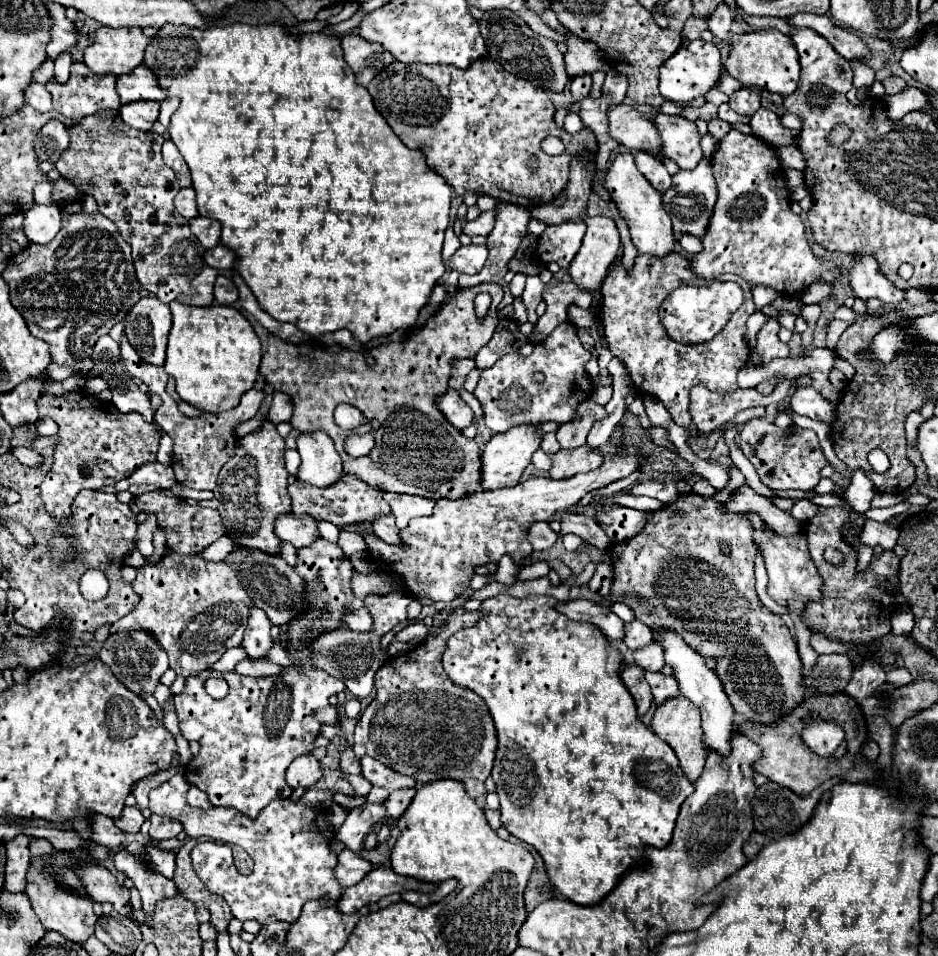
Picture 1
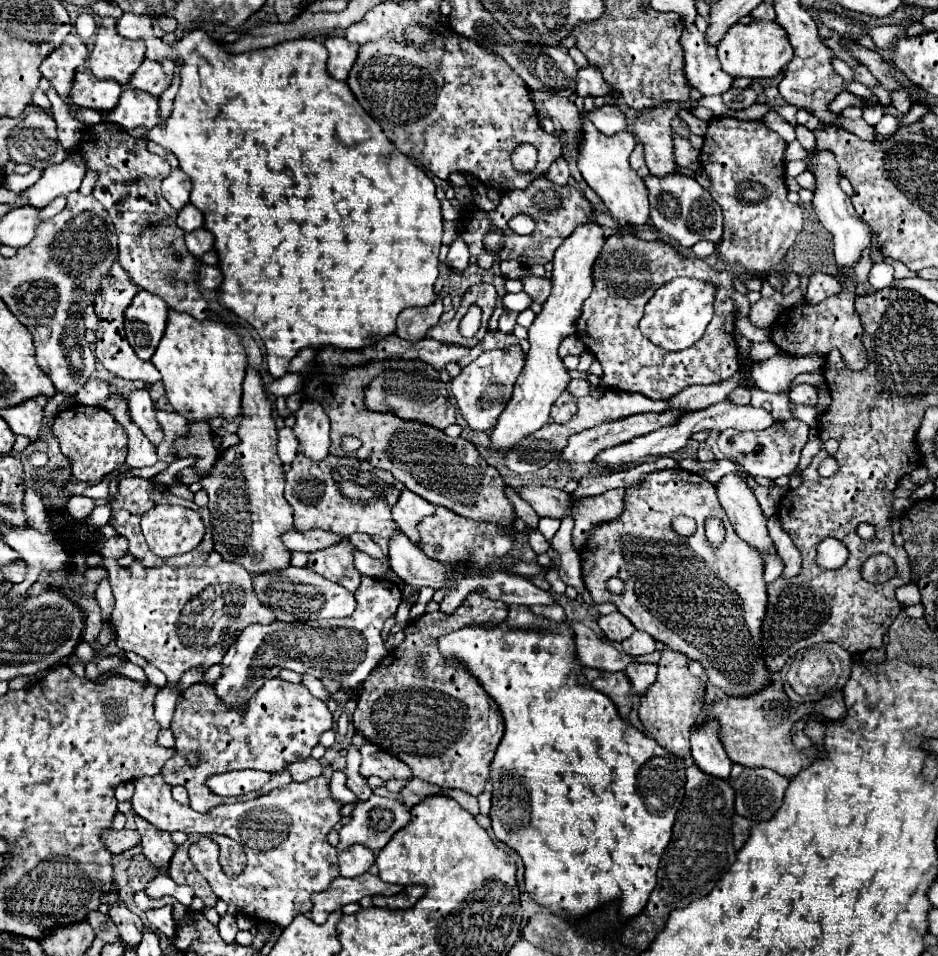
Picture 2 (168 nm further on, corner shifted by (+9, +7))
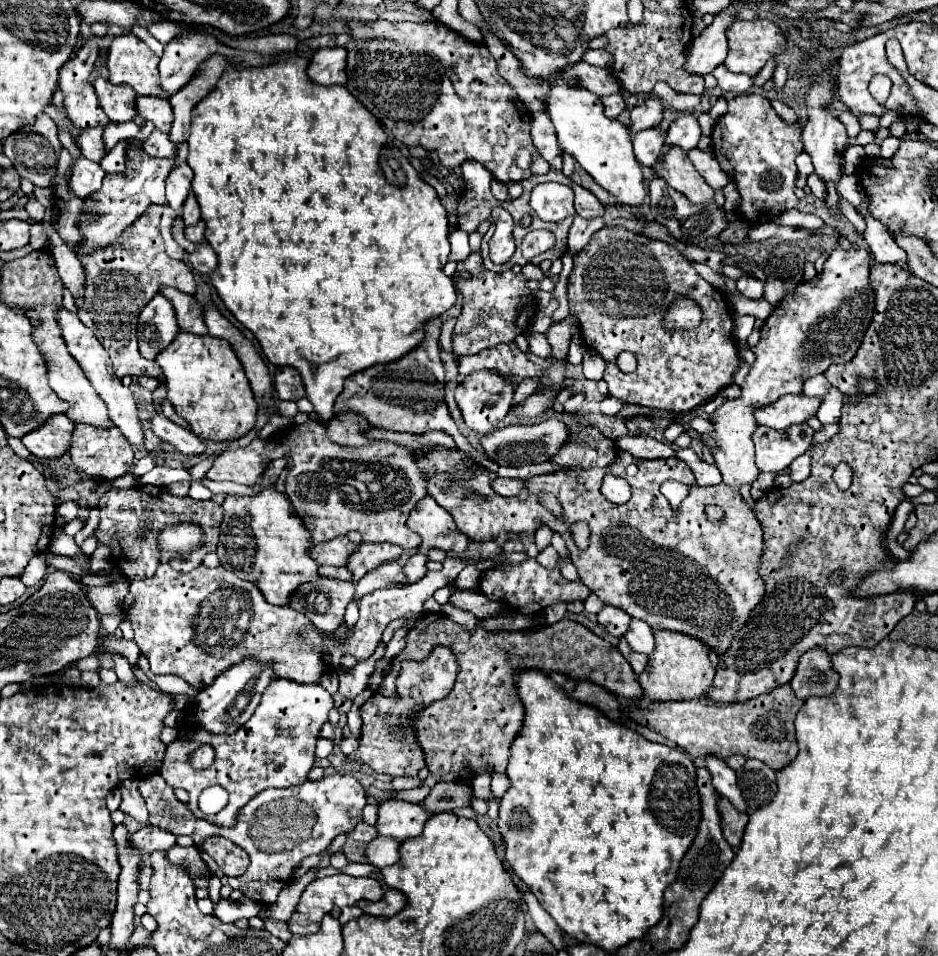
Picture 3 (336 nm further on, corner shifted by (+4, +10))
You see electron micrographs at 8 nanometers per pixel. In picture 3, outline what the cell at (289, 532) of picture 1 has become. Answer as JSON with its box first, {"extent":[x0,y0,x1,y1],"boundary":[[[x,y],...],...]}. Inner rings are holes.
{"extent":[313,537,357,567],"boundary":[[[339,537],[337,541],[327,541],[327,545],[315,545],[313,557],[317,557],[317,563],[321,563],[321,565],[343,567],[343,565],[347,565],[349,557],[355,551],[357,551],[355,543],[351,543],[347,537]]]}

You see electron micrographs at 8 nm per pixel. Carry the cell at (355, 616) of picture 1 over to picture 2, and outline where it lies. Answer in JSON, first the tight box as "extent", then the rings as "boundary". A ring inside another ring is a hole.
{"extent":[252,566,356,622],"boundary":[[[288,566],[272,572],[252,574],[252,584],[258,600],[270,608],[278,620],[294,622],[294,620],[322,620],[322,618],[348,618],[356,608],[354,594],[340,584],[332,584],[322,576],[316,576],[310,568]]]}

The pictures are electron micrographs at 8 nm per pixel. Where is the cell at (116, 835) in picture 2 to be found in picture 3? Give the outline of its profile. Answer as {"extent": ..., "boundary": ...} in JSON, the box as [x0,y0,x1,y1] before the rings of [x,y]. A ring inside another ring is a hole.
{"extent":[131,825,175,853],"boundary":[[[145,825],[141,831],[131,835],[131,849],[139,853],[153,853],[153,851],[165,851],[169,845],[175,845],[175,835],[155,827],[155,825]]]}

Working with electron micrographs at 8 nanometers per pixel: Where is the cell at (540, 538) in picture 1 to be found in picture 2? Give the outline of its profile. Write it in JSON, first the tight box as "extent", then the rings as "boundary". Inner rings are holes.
{"extent":[530,530,548,554],"boundary":[[[530,530],[530,546],[532,546],[532,550],[536,552],[536,554],[544,554],[546,550],[548,550],[548,540],[542,536],[542,532],[540,530]]]}

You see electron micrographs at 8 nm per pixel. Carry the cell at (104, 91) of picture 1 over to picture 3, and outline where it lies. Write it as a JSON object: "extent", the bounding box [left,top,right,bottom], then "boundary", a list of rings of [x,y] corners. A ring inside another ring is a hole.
{"extent":[93,77,137,123],"boundary":[[[99,77],[93,83],[93,87],[95,87],[95,93],[99,97],[99,103],[105,115],[111,121],[123,123],[123,121],[131,121],[137,115],[137,109],[135,109],[137,93],[133,93],[129,85],[113,85],[107,79]]]}

